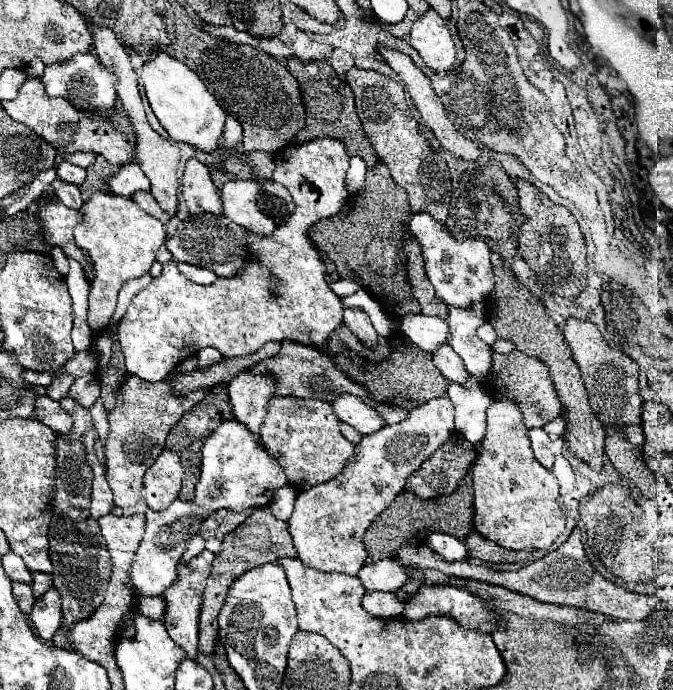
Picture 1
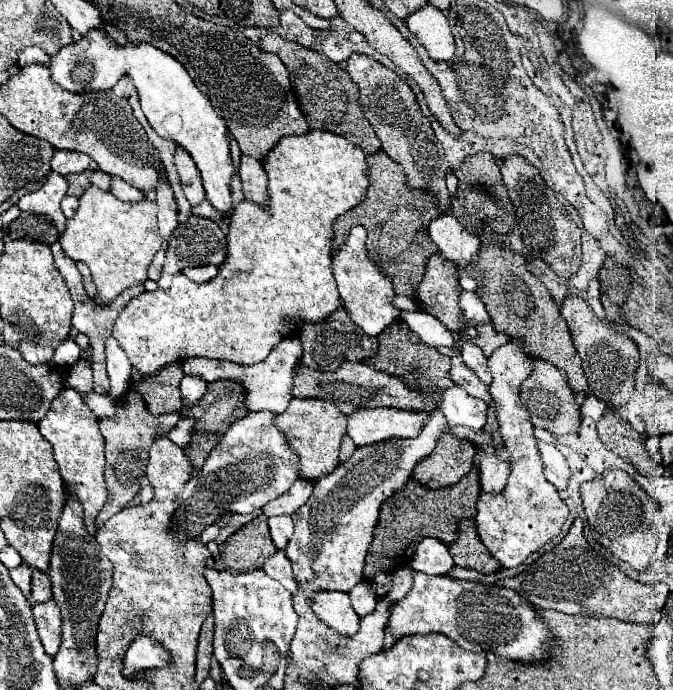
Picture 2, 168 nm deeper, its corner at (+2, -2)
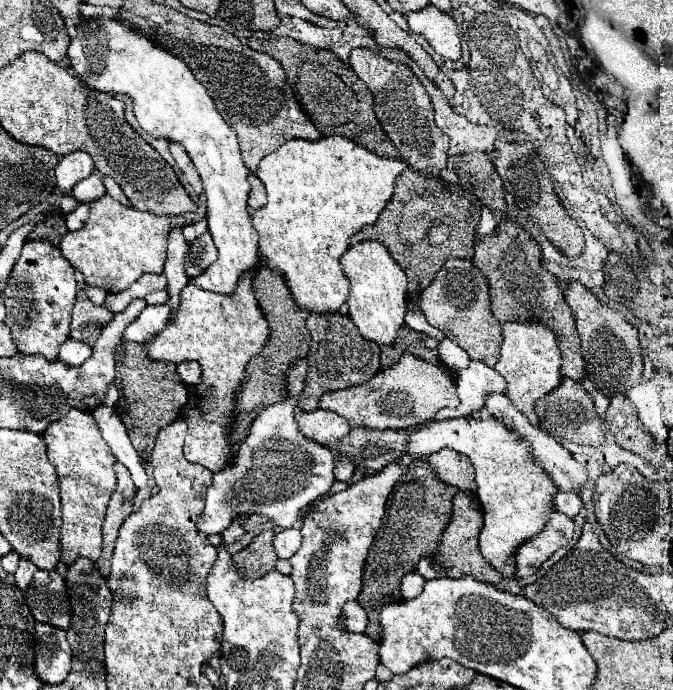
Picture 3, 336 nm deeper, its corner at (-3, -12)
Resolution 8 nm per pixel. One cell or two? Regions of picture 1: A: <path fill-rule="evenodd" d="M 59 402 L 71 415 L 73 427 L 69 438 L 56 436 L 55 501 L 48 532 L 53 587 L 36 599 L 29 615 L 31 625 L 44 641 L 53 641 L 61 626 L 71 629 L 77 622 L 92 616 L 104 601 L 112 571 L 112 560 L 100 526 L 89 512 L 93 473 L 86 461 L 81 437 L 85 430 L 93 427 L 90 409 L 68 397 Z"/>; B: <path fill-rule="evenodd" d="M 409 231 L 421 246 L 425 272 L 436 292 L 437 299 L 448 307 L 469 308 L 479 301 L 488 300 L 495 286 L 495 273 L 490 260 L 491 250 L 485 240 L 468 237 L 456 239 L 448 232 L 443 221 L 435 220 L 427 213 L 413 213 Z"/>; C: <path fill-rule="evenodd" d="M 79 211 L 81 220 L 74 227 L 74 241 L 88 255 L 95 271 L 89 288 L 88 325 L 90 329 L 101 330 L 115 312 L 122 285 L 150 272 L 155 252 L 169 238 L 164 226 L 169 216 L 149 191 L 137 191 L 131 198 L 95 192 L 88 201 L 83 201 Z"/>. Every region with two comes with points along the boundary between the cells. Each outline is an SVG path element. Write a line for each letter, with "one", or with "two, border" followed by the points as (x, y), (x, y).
A: two, border (53, 586), (60, 597), (60, 623), (62, 625)
B: one
C: two, border (131, 198), (142, 209), (165, 223)

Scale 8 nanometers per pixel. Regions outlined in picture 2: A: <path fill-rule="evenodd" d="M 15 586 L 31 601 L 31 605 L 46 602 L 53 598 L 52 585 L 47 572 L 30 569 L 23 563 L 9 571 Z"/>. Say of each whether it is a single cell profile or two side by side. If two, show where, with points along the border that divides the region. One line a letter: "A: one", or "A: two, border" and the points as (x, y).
A: two, border (32, 569), (30, 584), (29, 599)

